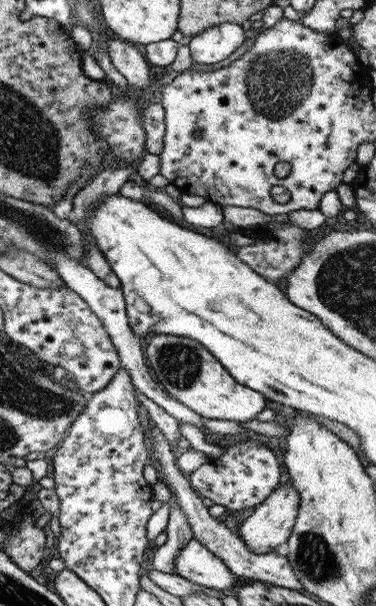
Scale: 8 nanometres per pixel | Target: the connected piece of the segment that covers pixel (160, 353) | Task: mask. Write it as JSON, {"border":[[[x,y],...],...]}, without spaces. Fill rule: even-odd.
{"border":[[[168,334],[152,335],[143,342],[144,354],[156,375],[156,381],[173,400],[200,417],[246,422],[264,410],[265,398],[254,390],[237,384],[220,362],[196,340]]]}

